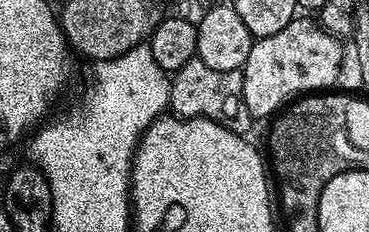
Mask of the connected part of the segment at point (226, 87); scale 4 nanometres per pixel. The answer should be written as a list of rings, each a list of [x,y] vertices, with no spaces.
[[[198,57],[190,59],[188,63],[181,65],[181,69],[177,69],[171,75],[169,107],[180,119],[208,119],[242,136],[253,122],[249,105],[245,105],[242,70],[212,69]]]

